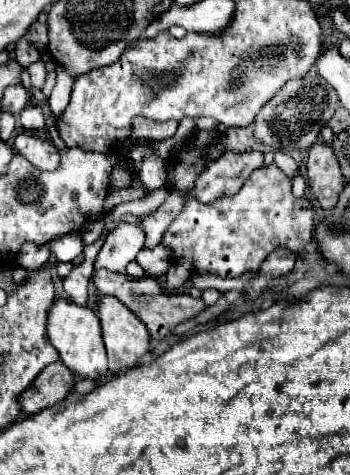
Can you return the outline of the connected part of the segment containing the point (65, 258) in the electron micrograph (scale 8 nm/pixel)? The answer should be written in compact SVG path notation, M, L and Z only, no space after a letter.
M78 233L76 235L64 235L64 237L58 237L58 239L52 239L48 245L52 247L52 255L56 255L56 259L62 261L62 263L74 263L74 259L84 249L82 237Z

